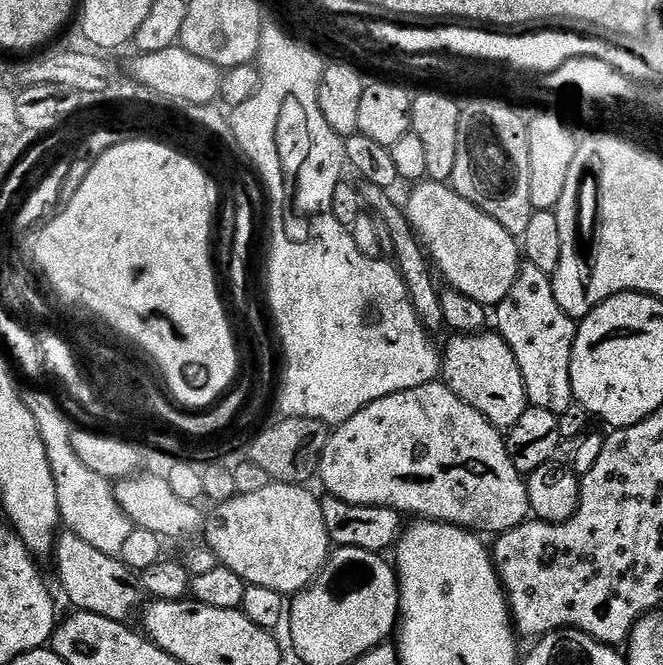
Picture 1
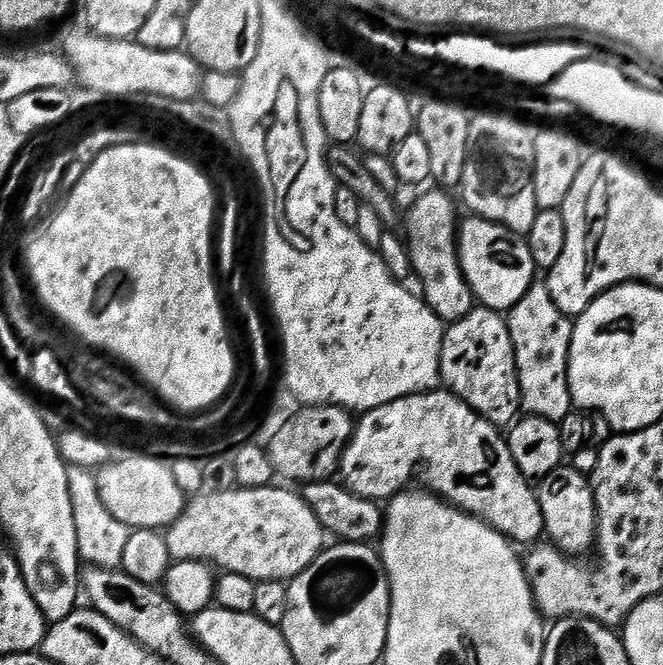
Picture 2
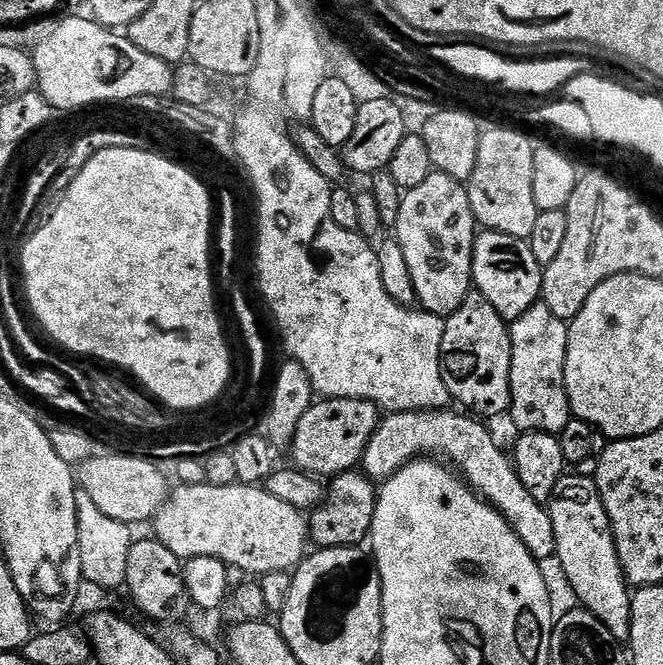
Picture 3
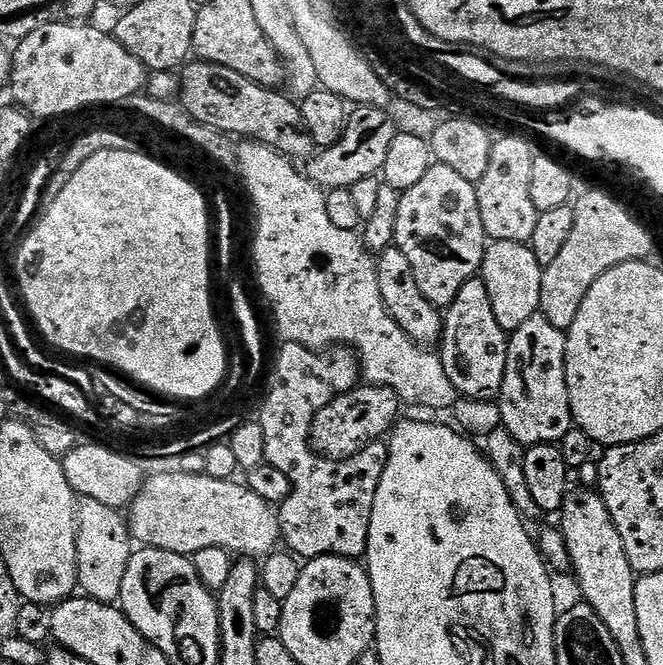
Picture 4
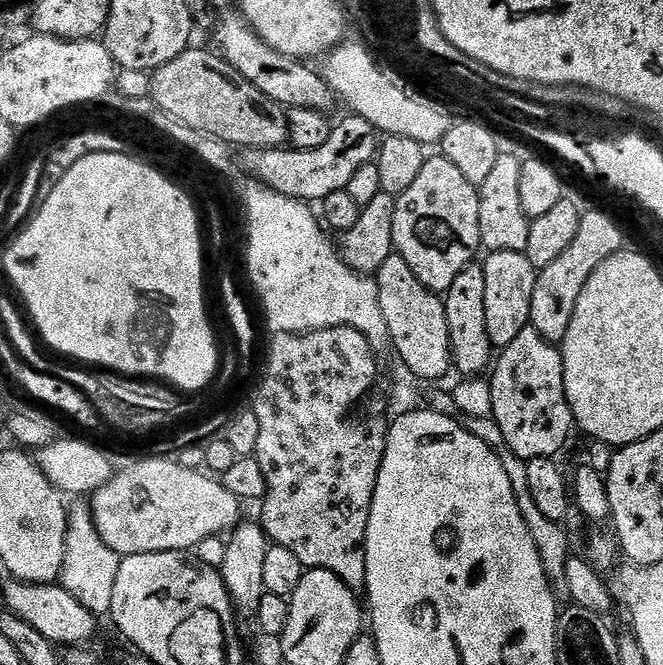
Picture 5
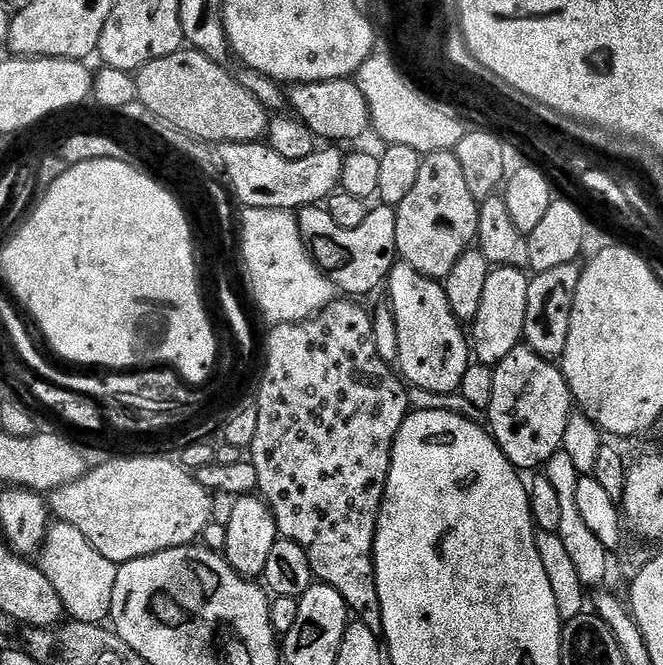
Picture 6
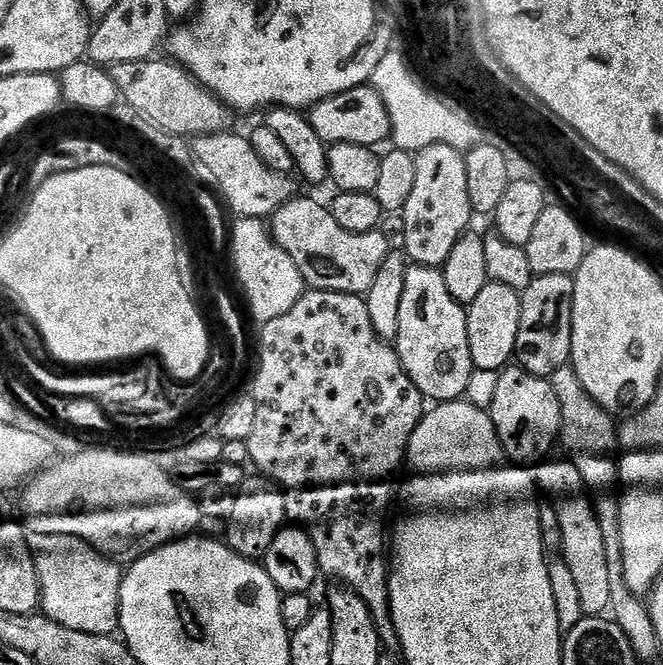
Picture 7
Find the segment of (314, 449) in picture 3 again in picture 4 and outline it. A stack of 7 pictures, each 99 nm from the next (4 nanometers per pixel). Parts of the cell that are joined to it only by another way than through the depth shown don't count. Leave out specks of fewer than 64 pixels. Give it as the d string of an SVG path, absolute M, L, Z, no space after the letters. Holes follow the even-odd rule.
M359 384L336 396L320 408L311 424L312 447L332 459L344 459L361 452L368 444L383 439L399 421L402 401L394 390L384 385Z

